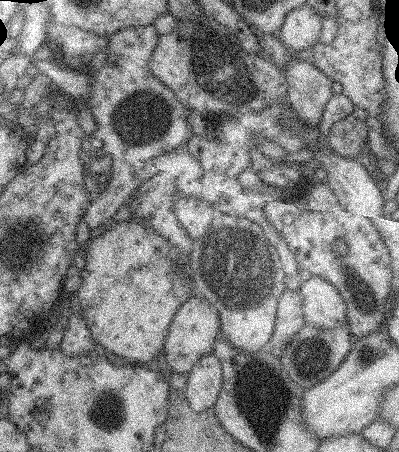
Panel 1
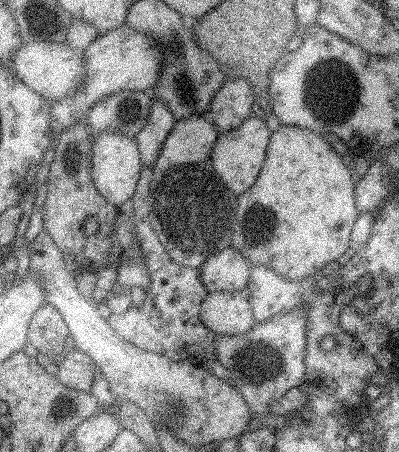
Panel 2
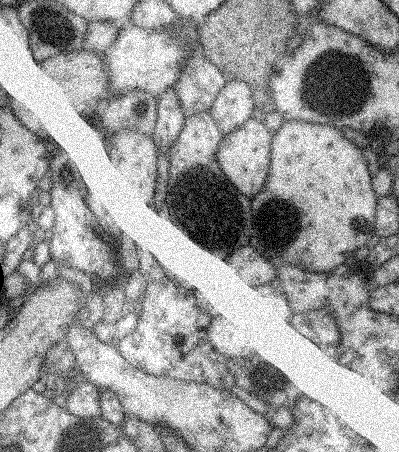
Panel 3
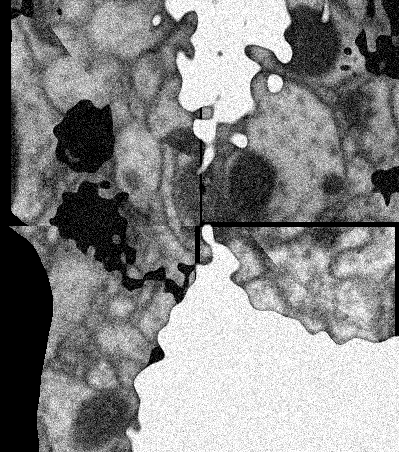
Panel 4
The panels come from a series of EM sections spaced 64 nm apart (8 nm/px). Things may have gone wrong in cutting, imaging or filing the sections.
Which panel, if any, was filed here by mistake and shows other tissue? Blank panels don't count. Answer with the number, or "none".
none

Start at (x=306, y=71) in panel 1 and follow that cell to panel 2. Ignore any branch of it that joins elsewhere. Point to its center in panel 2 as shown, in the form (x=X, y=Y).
(x=78, y=370)

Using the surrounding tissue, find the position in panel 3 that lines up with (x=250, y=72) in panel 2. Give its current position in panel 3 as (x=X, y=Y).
(x=248, y=76)

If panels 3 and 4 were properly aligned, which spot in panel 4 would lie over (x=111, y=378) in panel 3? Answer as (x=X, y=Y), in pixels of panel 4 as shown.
(x=129, y=352)

